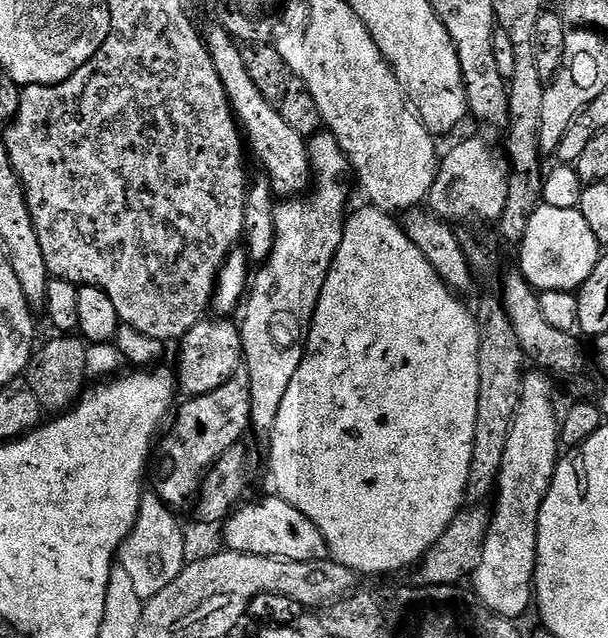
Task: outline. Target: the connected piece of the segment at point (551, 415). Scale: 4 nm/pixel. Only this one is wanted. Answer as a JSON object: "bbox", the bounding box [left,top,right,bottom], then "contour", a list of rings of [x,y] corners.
{"bbox":[473,373,561,620],"contour":[[[528,373],[523,379],[523,391],[519,393],[519,406],[515,410],[493,495],[495,510],[493,506],[481,560],[473,575],[474,594],[490,610],[512,620],[519,620],[533,606],[535,565],[539,555],[539,513],[561,457],[561,418],[557,410],[555,414],[555,402],[551,399],[552,379],[546,373],[534,373]]]}

